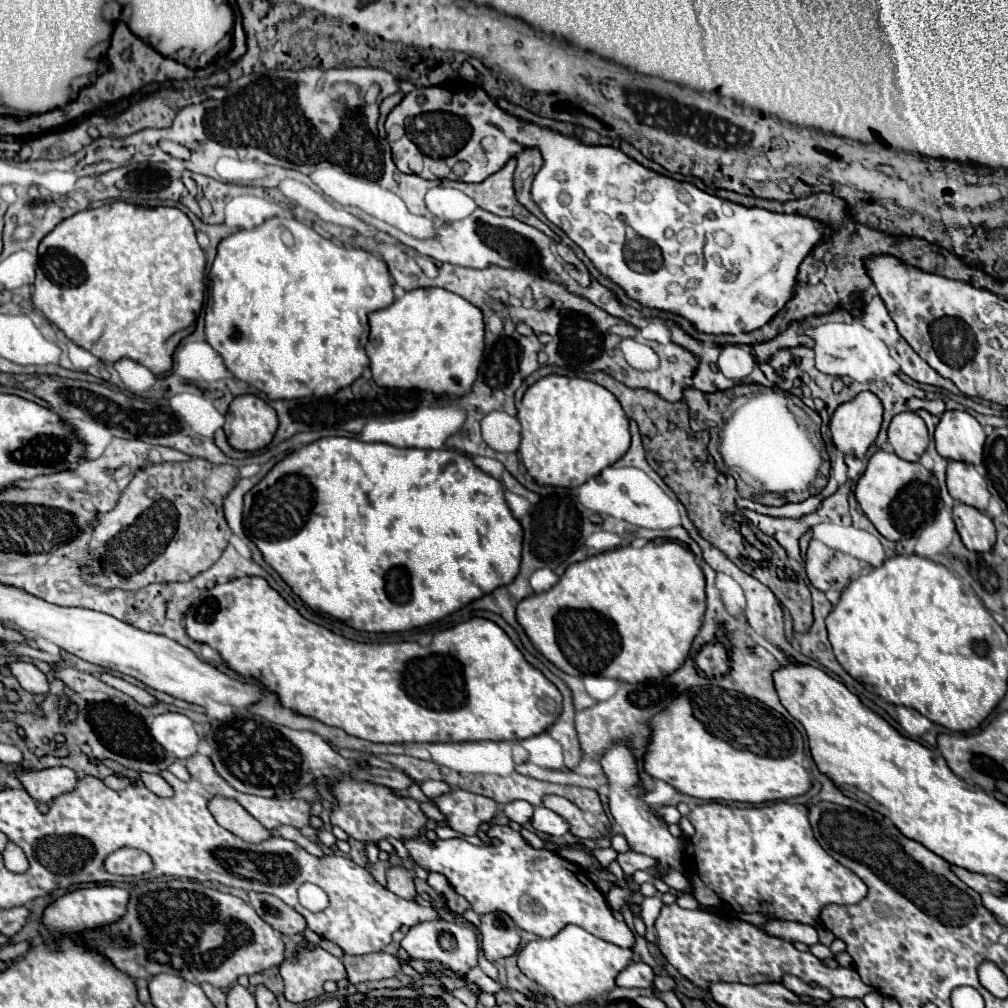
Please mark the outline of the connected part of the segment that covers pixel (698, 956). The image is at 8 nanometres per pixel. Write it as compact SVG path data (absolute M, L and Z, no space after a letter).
M677 902L663 906L655 920L659 938L659 950L685 978L693 984L707 988L709 982L781 982L781 976L793 974L803 982L815 982L825 986L837 998L863 998L867 992L874 992L871 986L863 984L853 968L827 968L811 952L799 952L791 942L769 936L761 926L753 926L733 916L717 916L713 912L685 910Z

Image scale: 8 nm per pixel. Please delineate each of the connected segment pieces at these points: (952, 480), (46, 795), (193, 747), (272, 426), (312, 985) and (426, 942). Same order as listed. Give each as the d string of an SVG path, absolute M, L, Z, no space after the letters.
M951 460L947 466L947 488L953 500L975 506L985 512L989 502L989 490L985 478L975 470L973 464Z
M53 766L53 768L43 768L43 770L17 768L15 776L25 786L25 790L37 800L43 812L49 808L49 802L55 796L71 792L77 784L75 772L65 766Z
M167 712L155 716L151 724L151 736L179 760L185 760L197 752L199 736L193 722L179 712Z
M253 394L237 396L231 402L225 418L227 422L223 430L229 444L245 452L265 448L277 430L277 412L265 400Z
M306 939L298 944L299 962L285 960L279 966L279 972L284 982L284 996L289 1002L305 1002L323 994L325 980L341 980L345 978L343 962L325 952L321 946L309 950Z
M455 912L451 916L453 916L453 922L439 918L433 922L421 922L411 926L405 938L401 940L401 948L407 950L413 958L439 960L445 966L449 966L455 974L465 976L471 966L477 966L477 934L475 934L475 928L463 916Z

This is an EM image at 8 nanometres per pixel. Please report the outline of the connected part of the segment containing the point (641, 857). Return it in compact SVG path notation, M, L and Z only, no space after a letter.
M637 852L619 854L617 862L619 862L619 866L623 868L625 874L633 874L635 870L651 870L651 868L657 868L657 860L653 860L651 856L645 856L645 854L637 854Z

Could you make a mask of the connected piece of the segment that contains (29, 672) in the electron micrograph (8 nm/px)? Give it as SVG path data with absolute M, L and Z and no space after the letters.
M13 662L13 664L9 664L9 670L19 680L23 690L27 690L31 694L47 694L49 692L49 680L35 664Z

